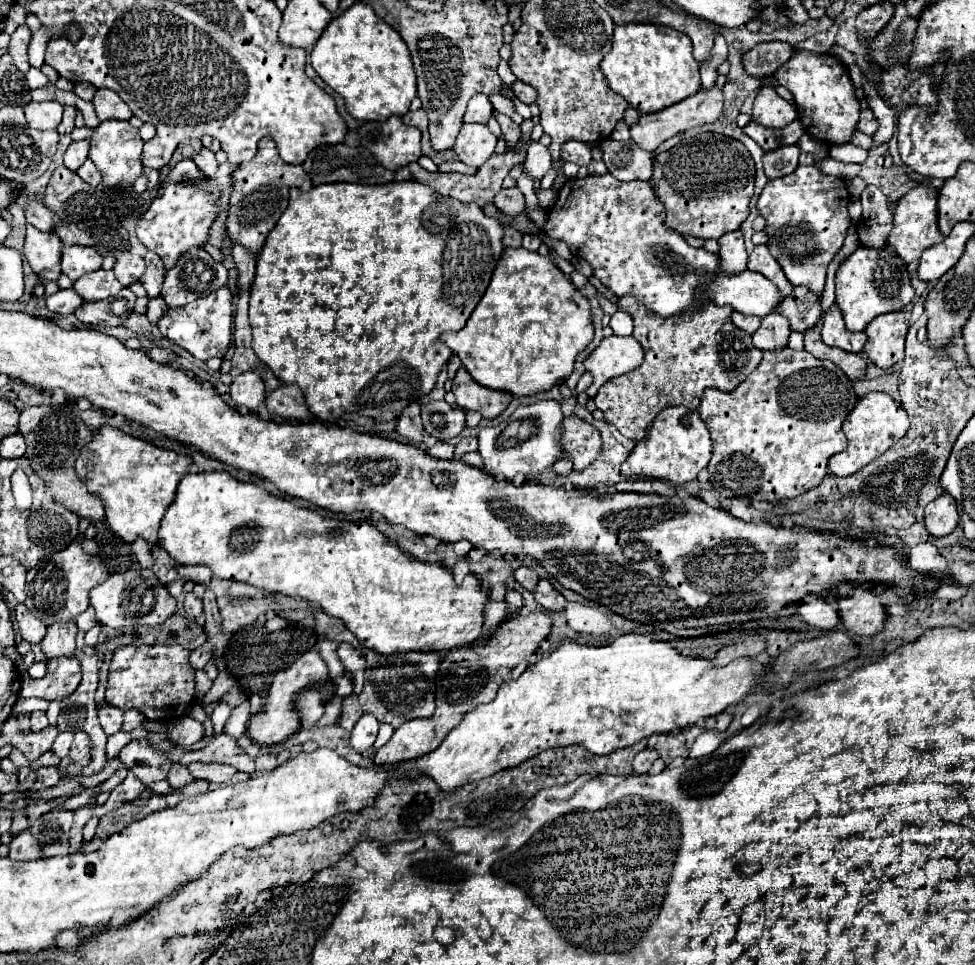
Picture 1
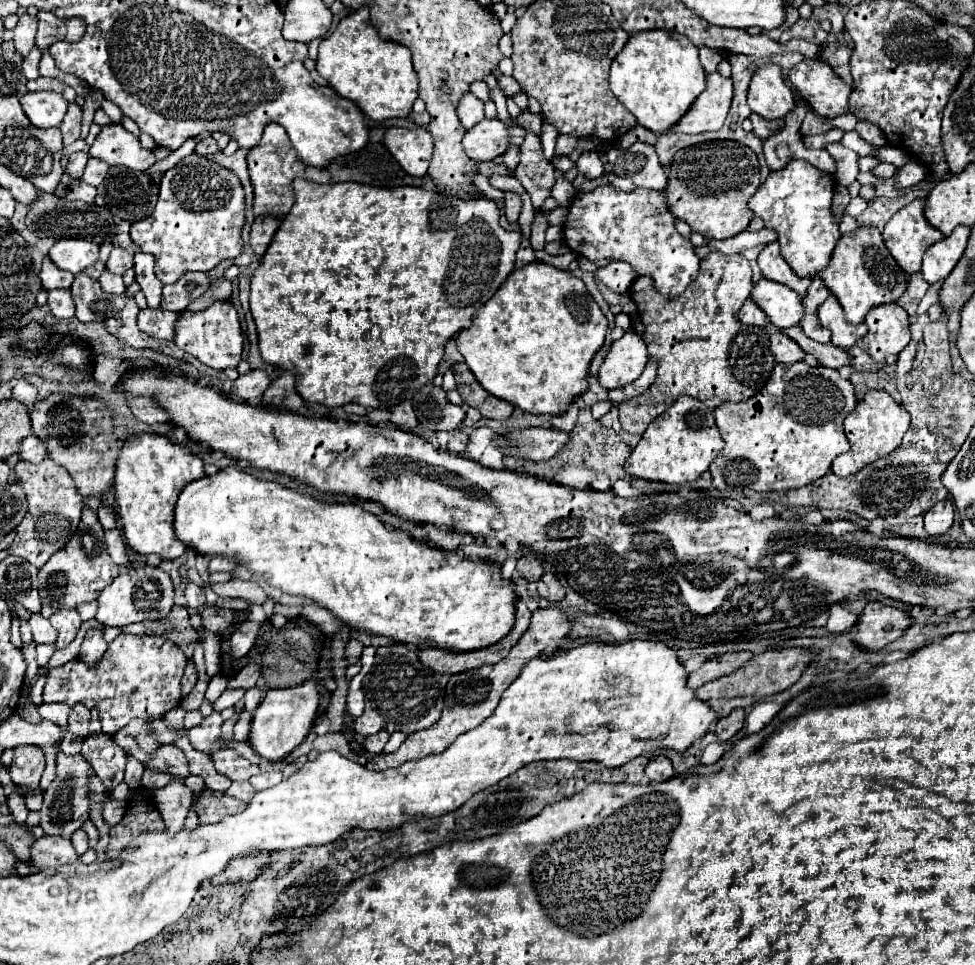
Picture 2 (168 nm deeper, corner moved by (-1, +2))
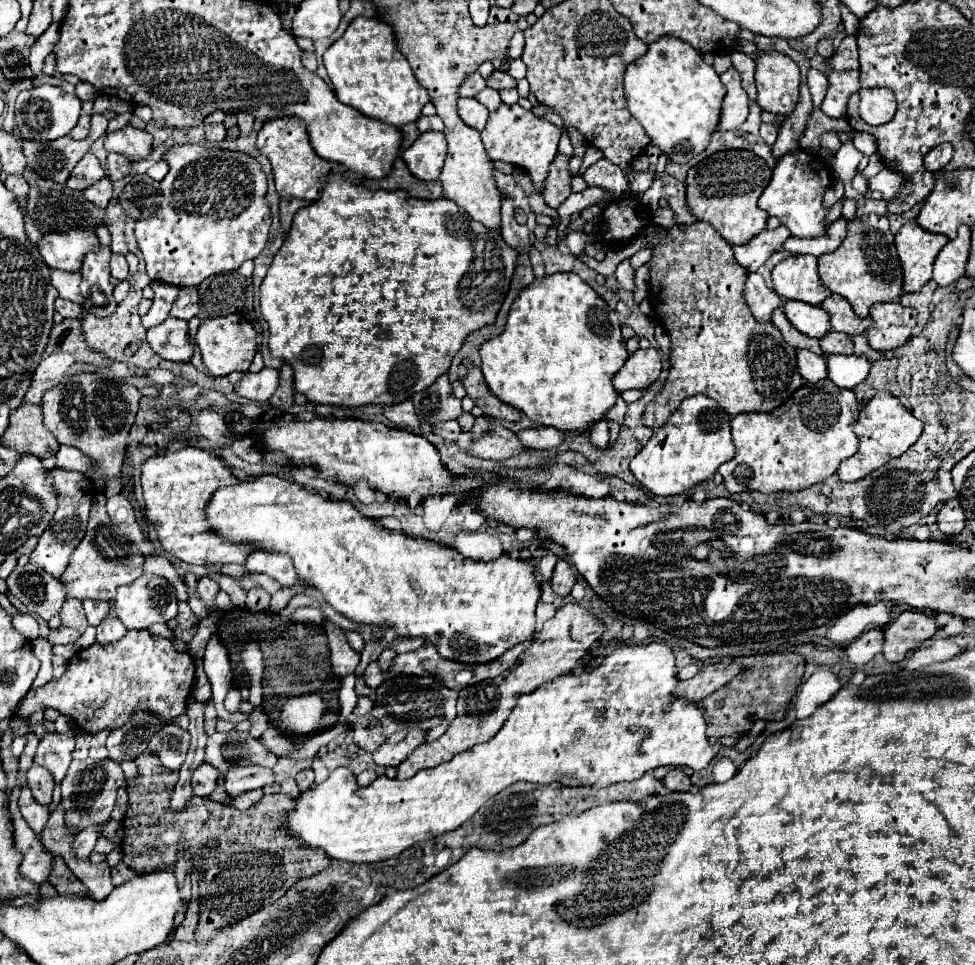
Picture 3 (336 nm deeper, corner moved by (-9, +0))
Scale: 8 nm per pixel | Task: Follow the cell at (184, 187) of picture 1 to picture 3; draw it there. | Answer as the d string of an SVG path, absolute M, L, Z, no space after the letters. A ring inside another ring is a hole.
M182 144L164 154L168 162L168 174L160 182L162 204L152 216L158 220L142 218L136 222L136 238L146 260L146 272L156 282L172 286L198 286L212 274L224 270L236 270L244 260L254 260L268 242L268 230L272 224L270 206L266 202L268 182L262 166L256 158L238 150L222 150L218 146Z

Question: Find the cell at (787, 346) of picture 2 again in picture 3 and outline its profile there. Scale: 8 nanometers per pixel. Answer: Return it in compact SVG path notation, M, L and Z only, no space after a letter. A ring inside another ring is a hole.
M798 350L798 370L802 372L802 378L812 384L828 378L824 356L818 356L810 350Z

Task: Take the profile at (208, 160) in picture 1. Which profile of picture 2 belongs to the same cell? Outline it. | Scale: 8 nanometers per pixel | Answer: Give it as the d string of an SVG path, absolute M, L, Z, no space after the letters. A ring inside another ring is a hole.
M210 136L210 138L204 138L196 144L196 150L194 150L198 156L204 156L204 158L212 158L212 154L218 152L218 146L216 146L216 140Z

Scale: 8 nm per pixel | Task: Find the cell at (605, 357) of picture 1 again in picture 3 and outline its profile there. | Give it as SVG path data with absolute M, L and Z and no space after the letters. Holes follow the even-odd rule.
M640 348L634 354L630 354L622 372L618 372L618 378L614 378L614 386L618 392L632 388L644 390L660 378L660 372L662 372L660 352L654 348L648 350Z

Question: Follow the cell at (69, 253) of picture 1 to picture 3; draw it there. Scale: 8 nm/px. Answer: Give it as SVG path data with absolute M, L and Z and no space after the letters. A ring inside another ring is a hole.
M90 230L72 232L50 232L38 240L38 252L42 260L52 270L78 272L82 266L82 256L98 248L98 238Z

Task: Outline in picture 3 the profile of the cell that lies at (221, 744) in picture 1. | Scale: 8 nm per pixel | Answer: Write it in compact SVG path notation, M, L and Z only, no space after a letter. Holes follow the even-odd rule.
M236 764L226 772L224 782L226 782L224 784L226 792L234 798L234 796L240 796L244 792L274 784L274 772L270 768L262 768L262 766L240 766L240 764Z

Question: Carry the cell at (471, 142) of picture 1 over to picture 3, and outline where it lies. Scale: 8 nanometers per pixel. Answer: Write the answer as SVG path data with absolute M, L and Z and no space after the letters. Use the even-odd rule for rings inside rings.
M500 104L494 112L490 112L488 124L482 130L482 142L492 160L510 162L532 178L534 190L544 192L544 184L550 172L550 164L558 154L558 140L562 130L548 122L546 118L538 118L532 110L524 110L520 104Z

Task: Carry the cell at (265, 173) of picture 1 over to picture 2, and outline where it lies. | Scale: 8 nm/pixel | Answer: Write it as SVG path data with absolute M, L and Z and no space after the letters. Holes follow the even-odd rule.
M268 124L264 128L264 136L260 140L258 146L254 146L250 152L248 152L248 172L250 172L250 180L252 180L252 186L254 186L254 204L252 204L252 210L254 210L254 216L272 216L272 218L278 218L282 220L292 204L294 204L294 192L292 192L292 180L298 176L298 178L304 178L304 180L312 180L312 182L330 182L330 174L324 170L324 168L312 168L312 166L304 166L298 158L296 158L296 152L288 140L288 134L286 130L280 126L280 124Z

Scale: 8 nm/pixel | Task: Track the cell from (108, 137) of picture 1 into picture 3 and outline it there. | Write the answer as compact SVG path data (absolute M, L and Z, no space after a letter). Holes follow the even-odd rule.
M126 124L124 128L110 132L104 142L108 152L120 152L124 156L132 156L132 162L146 158L152 150L152 134L140 128Z

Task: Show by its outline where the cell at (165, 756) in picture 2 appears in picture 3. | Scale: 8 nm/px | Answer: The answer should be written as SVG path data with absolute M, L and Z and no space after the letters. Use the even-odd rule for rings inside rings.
M204 762L198 770L194 770L194 776L192 776L194 794L200 798L208 798L216 790L218 780L220 780L220 772L214 766Z

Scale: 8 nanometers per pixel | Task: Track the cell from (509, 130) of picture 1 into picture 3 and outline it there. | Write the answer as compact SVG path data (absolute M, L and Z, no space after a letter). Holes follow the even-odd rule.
M558 154L554 158L554 164L550 166L550 176L546 180L546 188L544 188L544 202L546 206L550 208L558 208L570 194L572 194L572 174L570 174L570 168L568 168L568 162L570 162L570 156L562 156Z

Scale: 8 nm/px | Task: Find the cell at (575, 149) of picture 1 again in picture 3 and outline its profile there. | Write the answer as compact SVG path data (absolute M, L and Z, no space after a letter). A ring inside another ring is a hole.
M600 158L596 164L592 164L584 172L584 180L588 186L598 186L612 192L614 200L618 198L626 200L628 196L632 196L632 190L628 186L628 178L624 176L624 172L606 158Z

